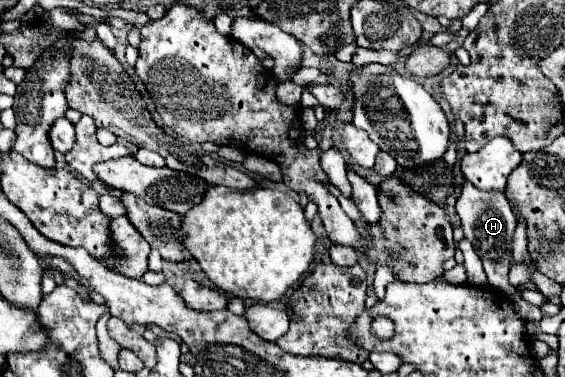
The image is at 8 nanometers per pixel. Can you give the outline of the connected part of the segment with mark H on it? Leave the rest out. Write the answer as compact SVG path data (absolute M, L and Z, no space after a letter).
M464 182L462 194L456 202L456 212L460 216L466 240L474 246L474 252L480 256L484 264L484 272L488 276L488 284L496 290L502 290L504 294L514 294L516 288L508 284L508 268L512 264L512 240L514 240L514 228L516 218L510 210L510 204L502 192L482 192L474 188L474 184Z

